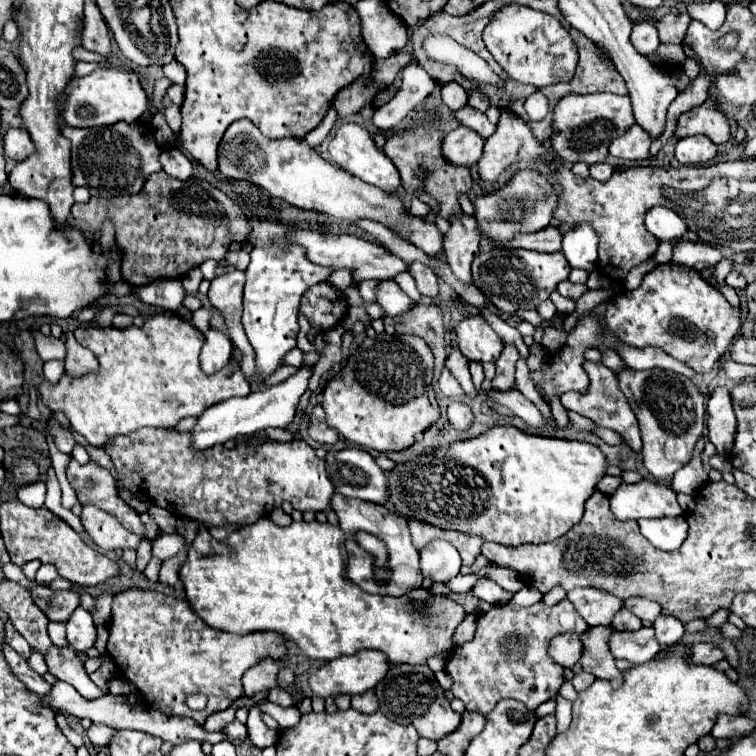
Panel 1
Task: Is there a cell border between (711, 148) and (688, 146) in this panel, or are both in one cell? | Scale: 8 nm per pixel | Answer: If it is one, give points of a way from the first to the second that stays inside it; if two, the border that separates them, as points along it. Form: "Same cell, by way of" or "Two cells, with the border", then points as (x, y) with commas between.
Same cell, by way of (700, 147)

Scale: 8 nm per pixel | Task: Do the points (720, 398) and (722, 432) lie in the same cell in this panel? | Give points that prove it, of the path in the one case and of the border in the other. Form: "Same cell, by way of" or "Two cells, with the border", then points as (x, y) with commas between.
Same cell, by way of (717, 415)

